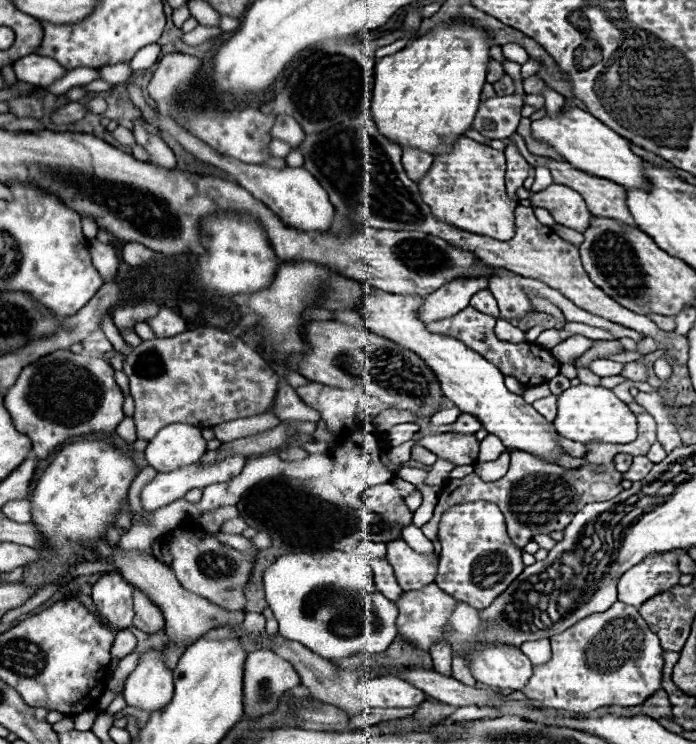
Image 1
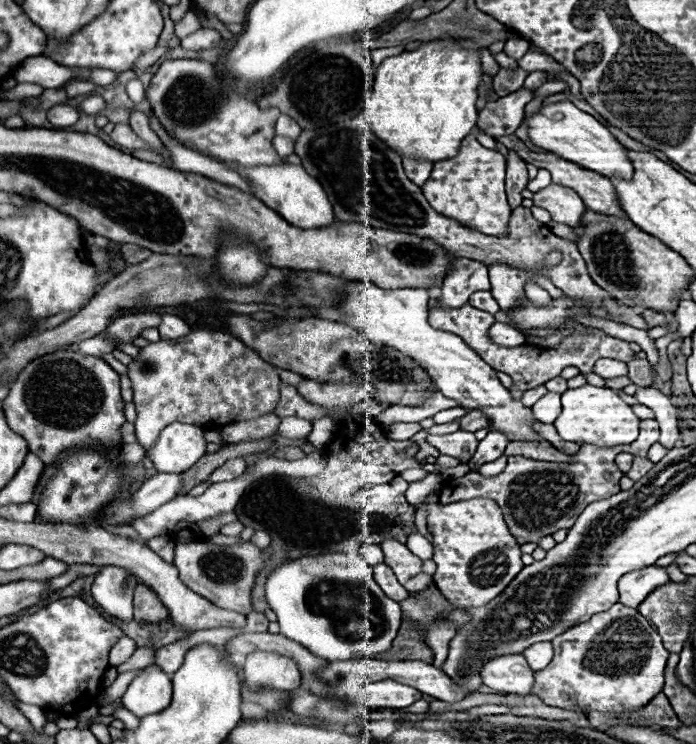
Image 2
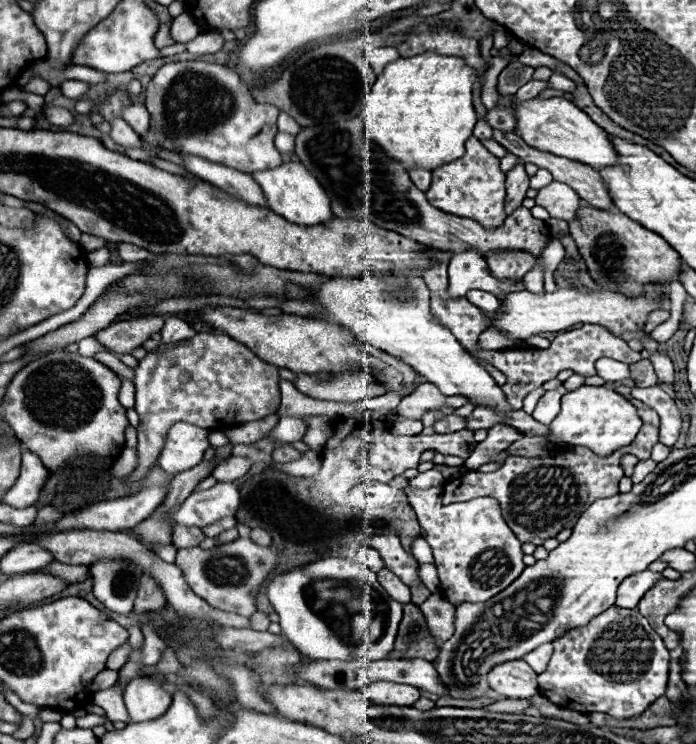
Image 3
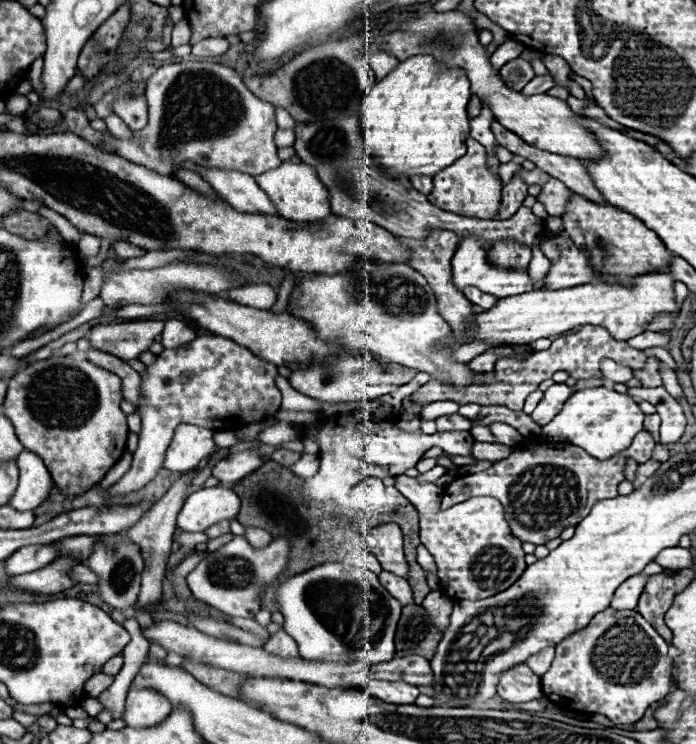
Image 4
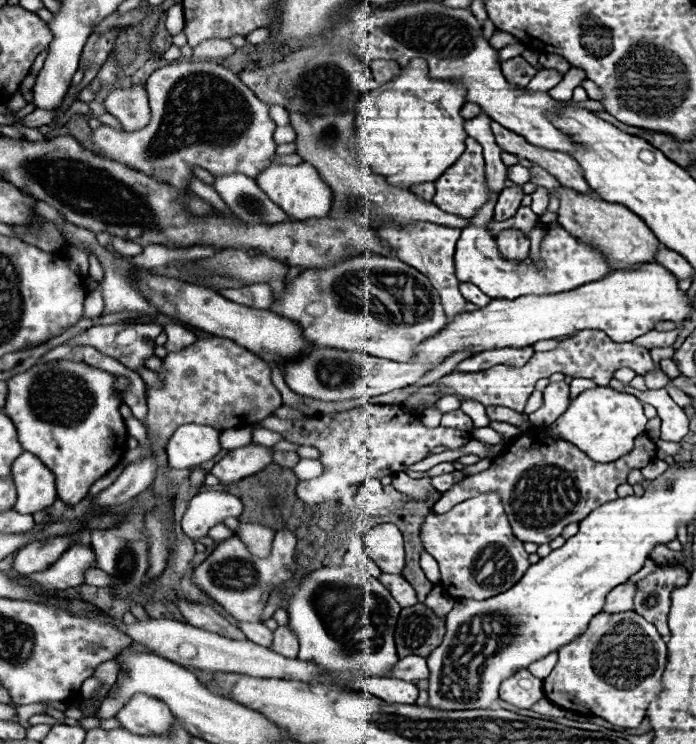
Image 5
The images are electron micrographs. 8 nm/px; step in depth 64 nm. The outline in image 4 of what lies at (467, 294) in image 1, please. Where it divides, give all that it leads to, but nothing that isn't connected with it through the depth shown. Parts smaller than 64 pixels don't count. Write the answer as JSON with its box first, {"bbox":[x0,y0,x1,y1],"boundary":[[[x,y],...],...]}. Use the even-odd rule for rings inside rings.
{"bbox":[452,238,532,298],"boundary":[[[464,238],[456,254],[452,258],[452,274],[454,274],[454,284],[458,290],[464,290],[466,286],[476,286],[482,292],[492,294],[494,298],[504,298],[508,294],[524,294],[532,290],[532,280],[526,270],[500,270],[488,262],[488,252],[492,246],[488,242],[480,242],[480,238]]]}

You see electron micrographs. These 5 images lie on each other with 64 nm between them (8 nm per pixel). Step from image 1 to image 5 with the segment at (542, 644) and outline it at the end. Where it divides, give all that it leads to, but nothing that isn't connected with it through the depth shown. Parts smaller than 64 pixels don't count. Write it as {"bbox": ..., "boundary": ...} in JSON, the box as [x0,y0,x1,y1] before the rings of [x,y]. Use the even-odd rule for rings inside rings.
{"bbox":[528,652,556,680],"boundary":[[[556,652],[548,654],[548,656],[546,656],[546,658],[542,658],[542,660],[532,662],[532,664],[528,666],[528,670],[530,670],[532,674],[536,674],[536,678],[544,680],[544,678],[552,672],[552,666],[556,666]]]}

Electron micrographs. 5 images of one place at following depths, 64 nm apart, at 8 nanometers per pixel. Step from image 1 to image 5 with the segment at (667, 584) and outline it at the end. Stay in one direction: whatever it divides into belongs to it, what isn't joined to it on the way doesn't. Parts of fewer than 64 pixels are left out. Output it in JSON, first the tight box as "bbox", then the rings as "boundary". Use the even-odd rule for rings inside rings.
{"bbox":[604,584,636,614],"boundary":[[[620,584],[614,590],[610,590],[606,602],[604,602],[604,610],[608,614],[618,614],[618,612],[628,612],[634,606],[634,592],[636,592],[636,584]]]}

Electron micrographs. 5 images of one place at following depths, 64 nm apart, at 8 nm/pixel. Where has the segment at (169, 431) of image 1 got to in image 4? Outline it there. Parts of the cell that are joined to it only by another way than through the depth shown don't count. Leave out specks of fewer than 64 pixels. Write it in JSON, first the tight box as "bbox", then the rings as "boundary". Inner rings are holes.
{"bbox":[164,424,216,472],"boundary":[[[180,424],[174,430],[174,438],[166,450],[164,468],[172,472],[188,472],[214,452],[216,444],[214,444],[214,432],[210,428]]]}

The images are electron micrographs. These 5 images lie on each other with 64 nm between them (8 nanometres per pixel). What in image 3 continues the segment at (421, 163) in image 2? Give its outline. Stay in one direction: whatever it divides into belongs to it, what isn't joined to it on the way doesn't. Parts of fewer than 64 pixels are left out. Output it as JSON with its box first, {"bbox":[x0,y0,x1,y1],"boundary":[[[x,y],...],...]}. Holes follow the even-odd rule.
{"bbox":[408,168,430,190],"boundary":[[[412,168],[412,170],[408,170],[408,174],[410,174],[410,180],[420,188],[420,190],[428,190],[428,184],[430,184],[430,172],[428,170],[424,170],[424,168]]]}

